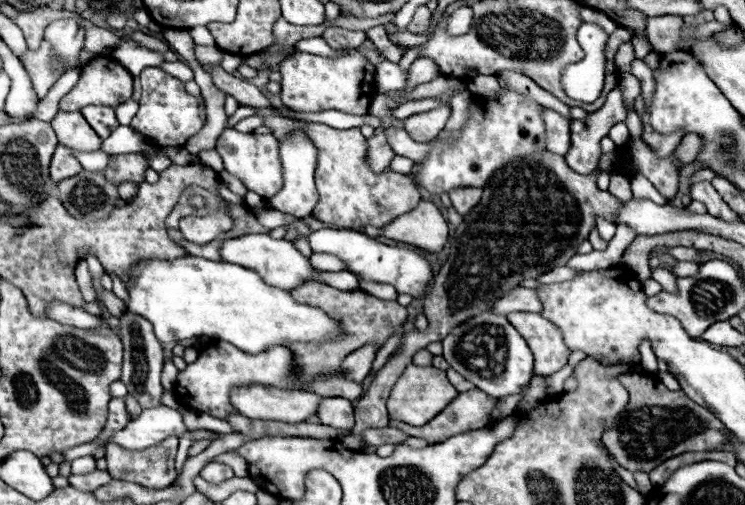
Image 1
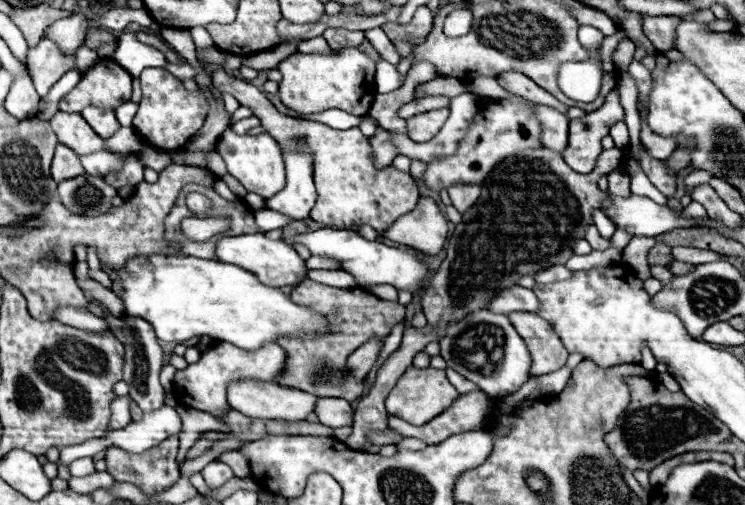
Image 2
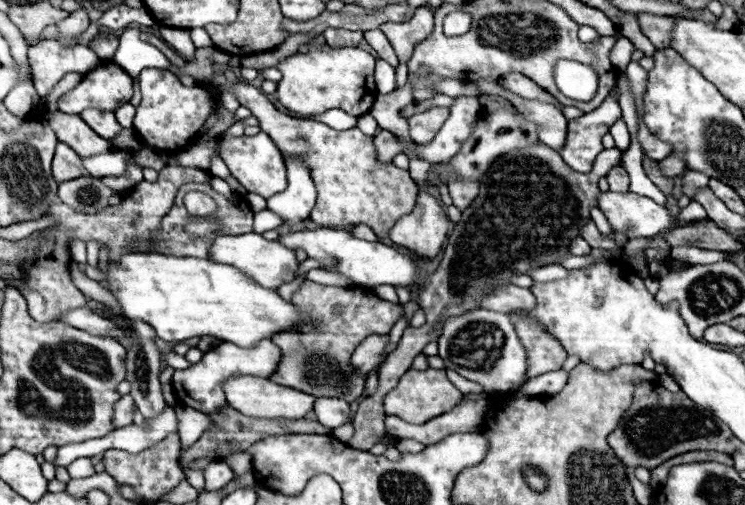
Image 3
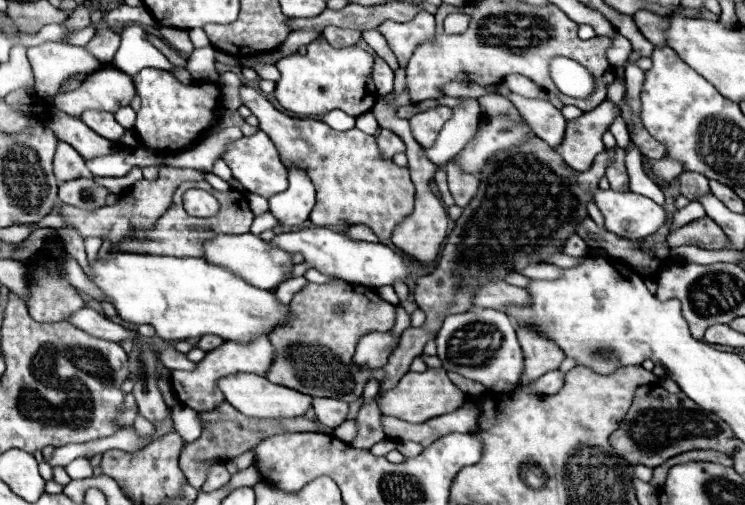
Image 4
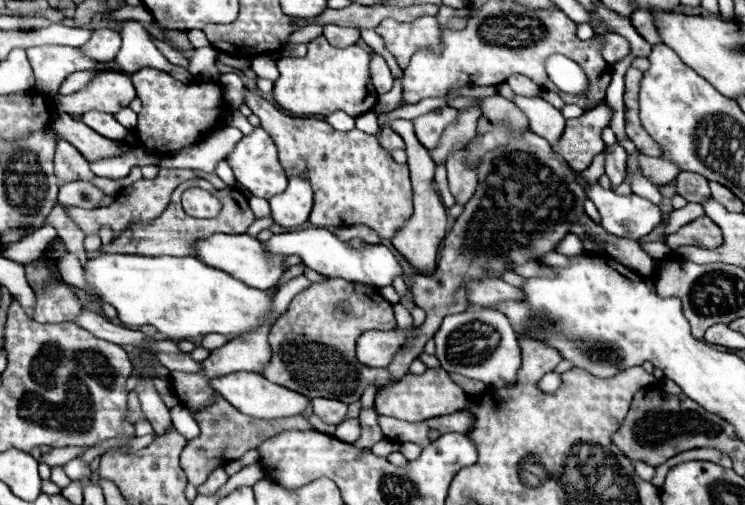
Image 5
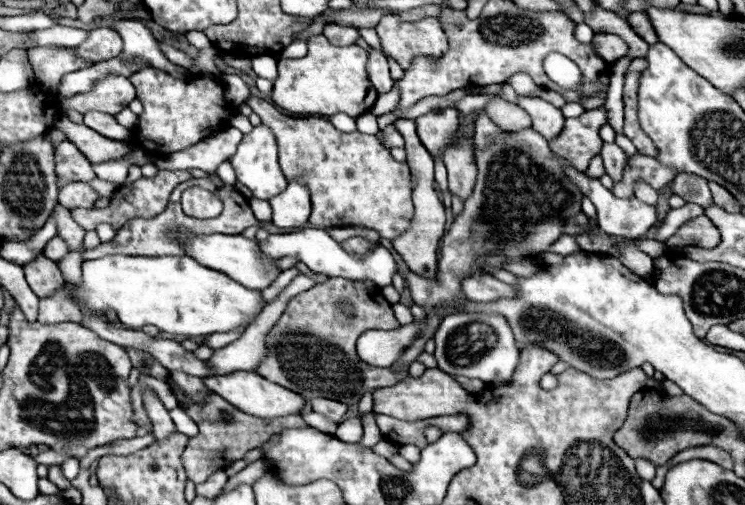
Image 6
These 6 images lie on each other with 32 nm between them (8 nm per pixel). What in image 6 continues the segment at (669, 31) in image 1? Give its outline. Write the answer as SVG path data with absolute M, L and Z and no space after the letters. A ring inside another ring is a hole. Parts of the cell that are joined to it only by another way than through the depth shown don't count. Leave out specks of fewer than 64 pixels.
M632 12L632 14L628 16L628 22L630 22L630 26L636 30L636 34L642 36L648 44L656 44L656 42L660 40L646 12Z

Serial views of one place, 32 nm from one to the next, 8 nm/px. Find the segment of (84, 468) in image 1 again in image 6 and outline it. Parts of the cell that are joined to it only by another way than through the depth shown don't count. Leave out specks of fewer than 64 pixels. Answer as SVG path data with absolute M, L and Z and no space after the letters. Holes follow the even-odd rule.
M70 458L68 462L62 464L62 472L64 472L64 476L66 476L68 480L74 480L74 478L78 476L78 472L80 472L80 460Z

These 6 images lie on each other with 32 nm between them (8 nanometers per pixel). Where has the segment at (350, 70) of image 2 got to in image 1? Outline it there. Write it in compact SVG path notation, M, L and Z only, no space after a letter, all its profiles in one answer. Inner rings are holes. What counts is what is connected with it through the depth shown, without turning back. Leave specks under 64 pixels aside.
M348 50L342 58L324 58L306 52L294 52L280 64L282 90L280 98L284 106L296 112L322 112L340 110L346 114L366 114L372 94L366 94L366 86L372 84L374 66L358 52Z

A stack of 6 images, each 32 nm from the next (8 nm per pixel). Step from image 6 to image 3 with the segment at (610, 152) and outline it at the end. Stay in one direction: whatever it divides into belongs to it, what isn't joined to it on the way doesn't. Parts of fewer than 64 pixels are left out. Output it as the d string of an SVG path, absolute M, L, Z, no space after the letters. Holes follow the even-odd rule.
M622 164L612 168L606 178L610 182L610 190L616 190L618 194L628 194L628 174Z

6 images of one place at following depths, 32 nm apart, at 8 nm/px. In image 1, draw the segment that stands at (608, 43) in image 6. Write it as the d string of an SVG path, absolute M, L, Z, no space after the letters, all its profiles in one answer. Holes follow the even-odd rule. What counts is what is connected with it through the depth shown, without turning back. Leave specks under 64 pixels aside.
M624 42L618 52L616 52L616 58L614 58L616 66L620 72L630 72L632 62L634 62L634 48L632 48L632 42Z

